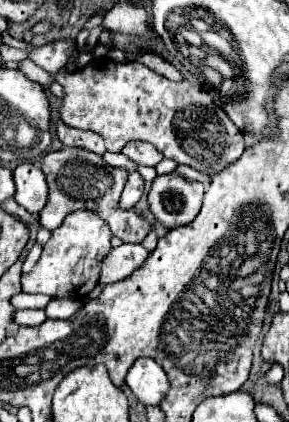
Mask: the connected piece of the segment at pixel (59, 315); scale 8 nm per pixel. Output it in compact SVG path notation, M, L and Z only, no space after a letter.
M52 298L46 306L46 316L50 320L66 320L82 307L79 298Z

